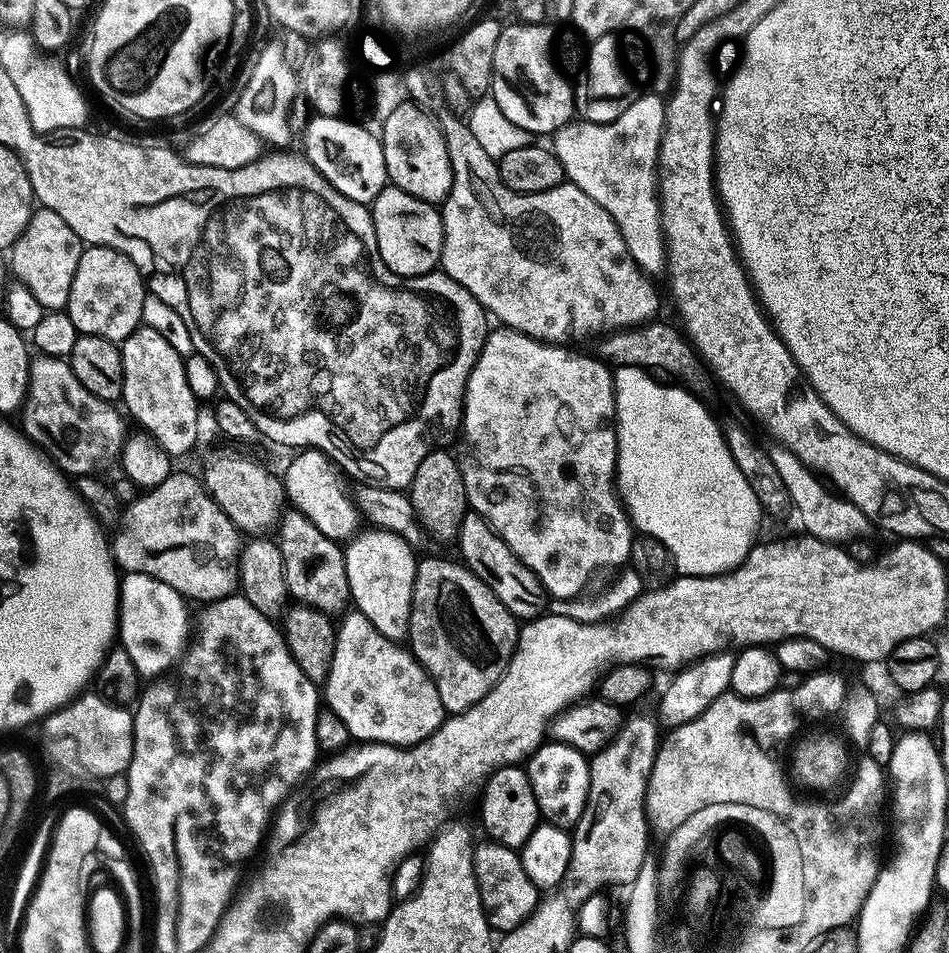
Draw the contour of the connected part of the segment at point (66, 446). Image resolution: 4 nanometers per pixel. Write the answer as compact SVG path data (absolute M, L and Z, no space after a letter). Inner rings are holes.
M39 354L29 359L28 393L24 396L19 423L24 435L33 440L69 477L95 473L96 467L111 452L113 455L123 448L125 417L116 407L115 403L90 394L90 390L74 378L74 370L67 359Z

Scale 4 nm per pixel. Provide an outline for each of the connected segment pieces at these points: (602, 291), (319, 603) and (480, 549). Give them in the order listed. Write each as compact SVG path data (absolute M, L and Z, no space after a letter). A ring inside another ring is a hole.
M447 110L441 111L441 113L438 116L438 123L444 131L452 162L452 189L442 202L444 241L442 242L439 267L450 278L454 278L454 282L458 282L458 286L466 289L484 307L484 311L488 313L489 317L496 319L497 316L503 327L513 328L516 332L526 334L530 338L543 340L557 346L564 346L572 342L568 340L588 340L591 336L600 338L605 334L626 328L635 328L641 324L649 323L655 317L652 315L655 314L656 307L660 304L660 296L656 293L655 286L648 281L651 279L636 265L634 258L630 258L630 250L626 250L626 242L622 242L622 234L618 230L614 218L610 218L610 214L606 214L606 210L602 210L602 206L598 206L598 202L594 202L594 198L590 198L590 194L578 190L578 186L574 186L571 182L565 182L541 192L510 190L510 186L506 186L506 182L500 177L499 163L482 148L478 138L474 138L467 123L461 117L455 116L454 113Z
M295 510L285 511L281 515L279 532L278 543L284 559L289 597L305 608L325 612L333 618L339 617L350 604L344 548L337 541L326 538L326 534L322 534L322 530L318 530L310 518Z
M468 511L462 518L460 533L456 535L455 543L460 544L460 556L465 568L470 569L510 610L517 621L527 622L536 619L546 608L546 593L542 582L529 570L521 560L506 546L506 542L485 522L477 512Z

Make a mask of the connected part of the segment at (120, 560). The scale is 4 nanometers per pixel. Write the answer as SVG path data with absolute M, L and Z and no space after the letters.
M174 470L166 478L166 482L158 482L158 486L137 495L123 509L123 516L116 537L113 535L110 540L117 569L125 573L137 572L150 578L158 578L158 582L166 582L166 586L189 601L221 600L239 589L242 533L234 526L234 522L230 522L230 518L226 518L218 502L214 502L212 495L204 489L199 475L191 476L188 472Z

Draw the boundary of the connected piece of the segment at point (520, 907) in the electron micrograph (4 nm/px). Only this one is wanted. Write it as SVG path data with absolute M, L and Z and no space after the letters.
M495 842L483 843L477 843L472 850L478 894L482 898L488 925L497 933L503 934L514 930L536 909L542 899L542 892L534 886L534 882L530 882L517 849L507 848Z

